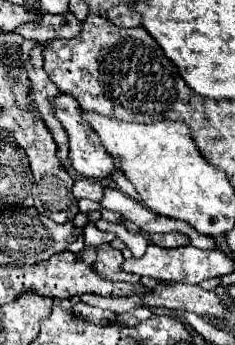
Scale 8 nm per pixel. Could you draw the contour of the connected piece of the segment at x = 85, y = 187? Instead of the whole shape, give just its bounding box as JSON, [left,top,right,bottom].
[72,178,104,202]

